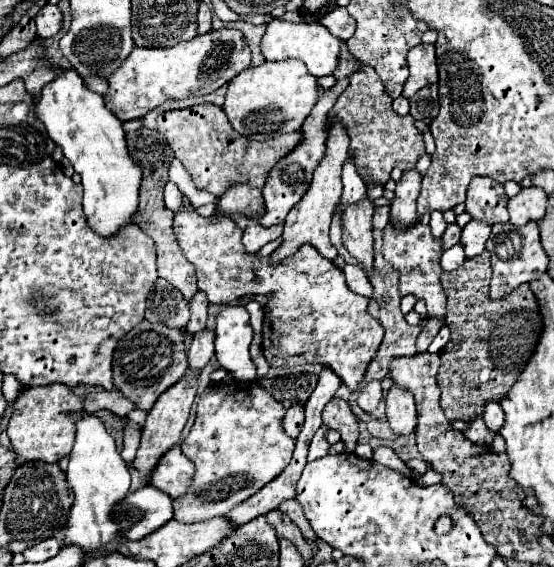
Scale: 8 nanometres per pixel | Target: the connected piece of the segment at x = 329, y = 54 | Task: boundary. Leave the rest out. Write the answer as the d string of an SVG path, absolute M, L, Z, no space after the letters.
M273 19L267 25L267 33L263 35L261 51L267 61L283 61L291 57L301 59L313 77L325 77L331 75L337 67L341 43L343 41L339 37L333 37L321 23L287 23L281 19Z

